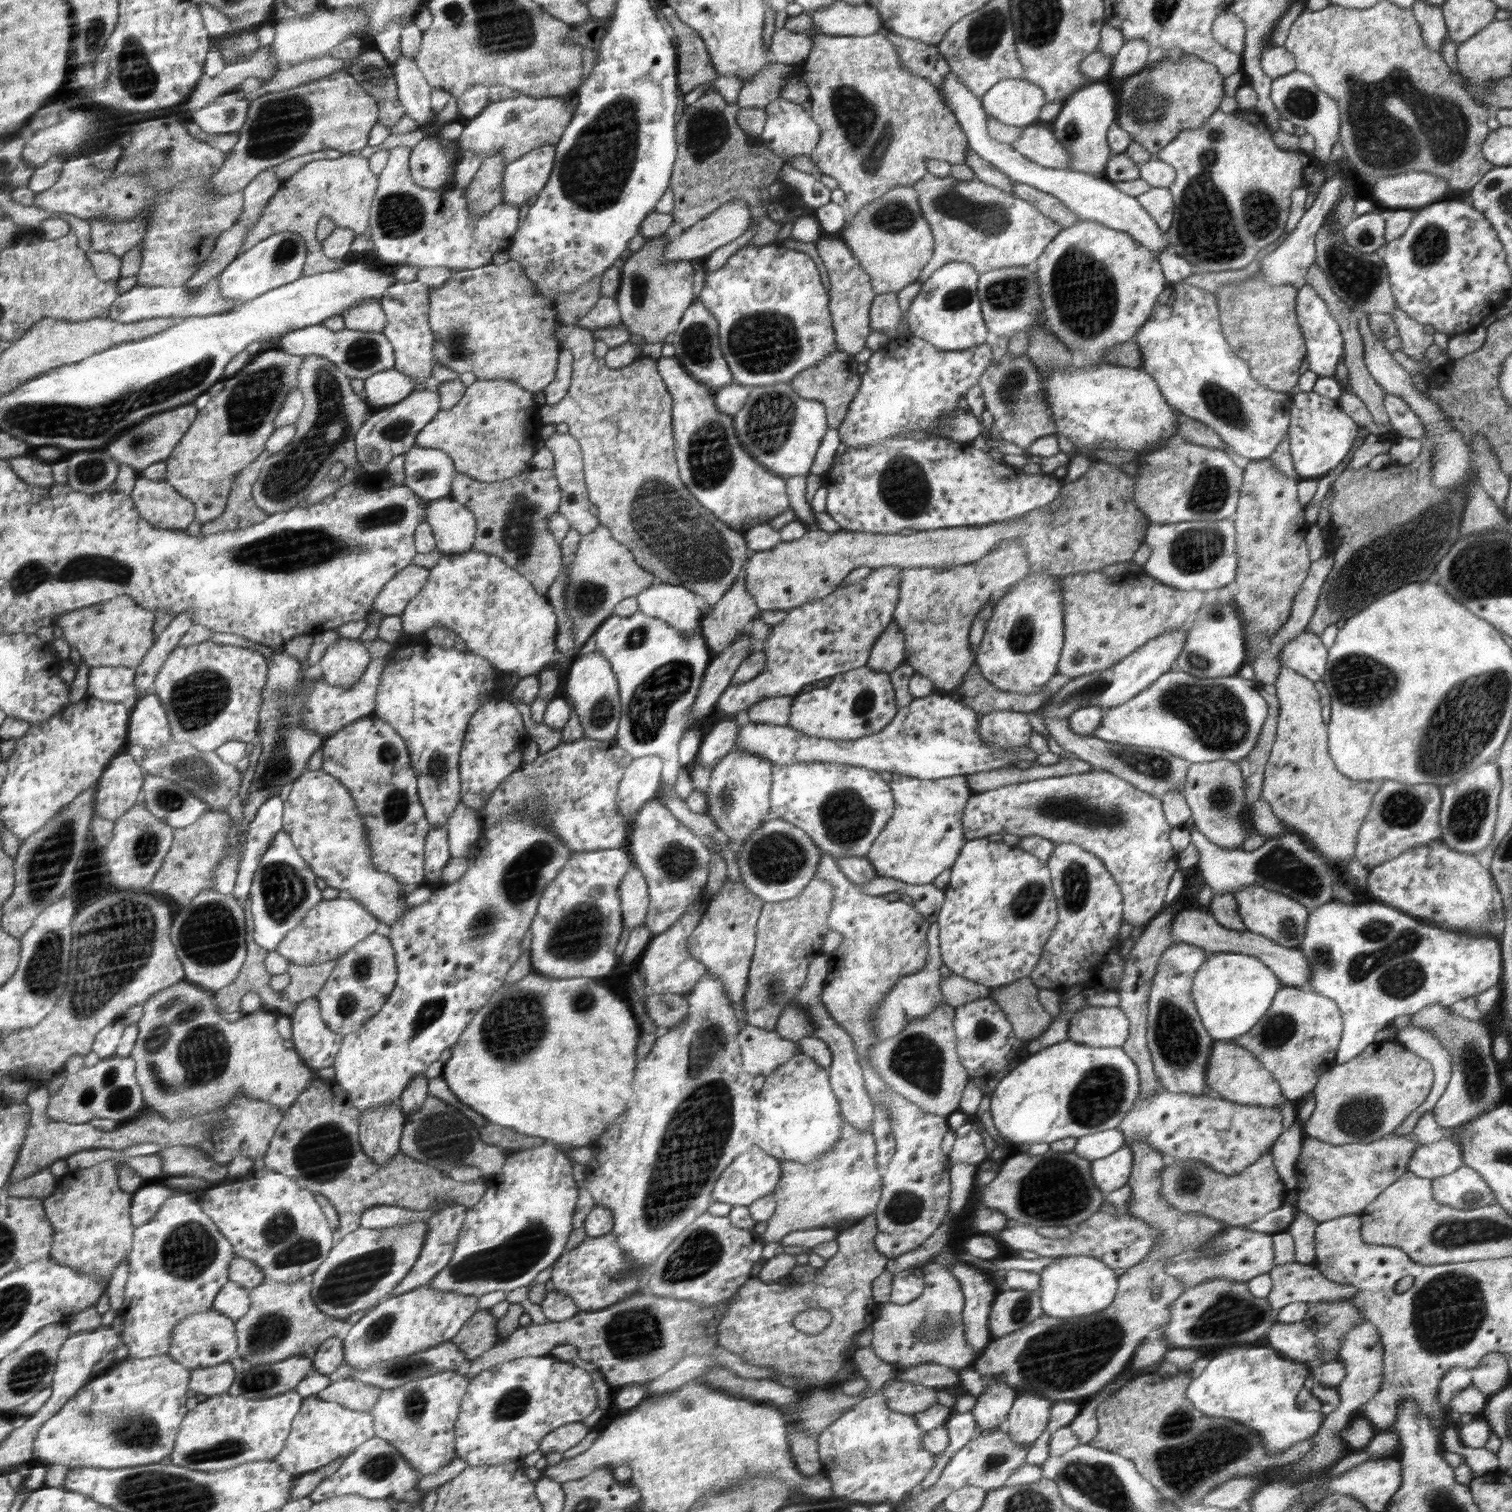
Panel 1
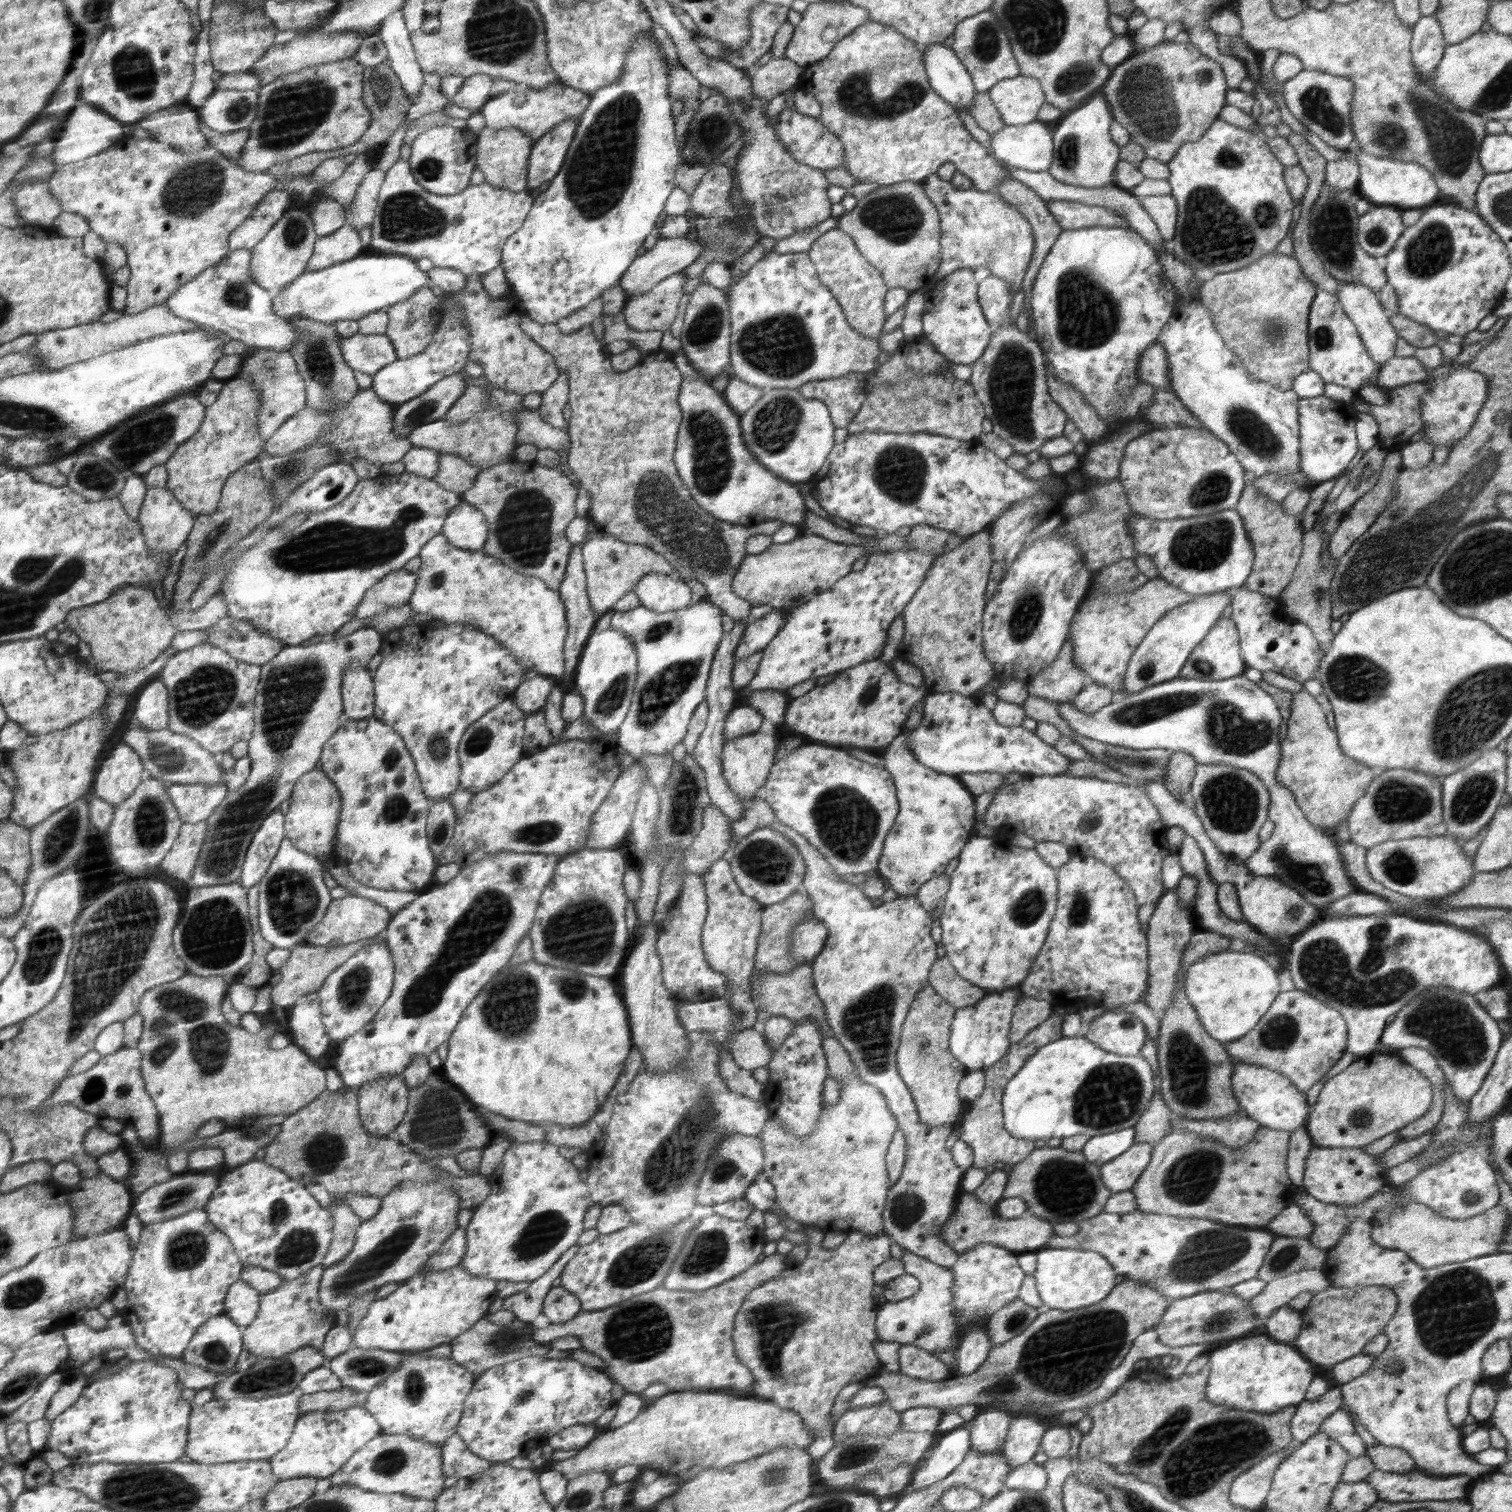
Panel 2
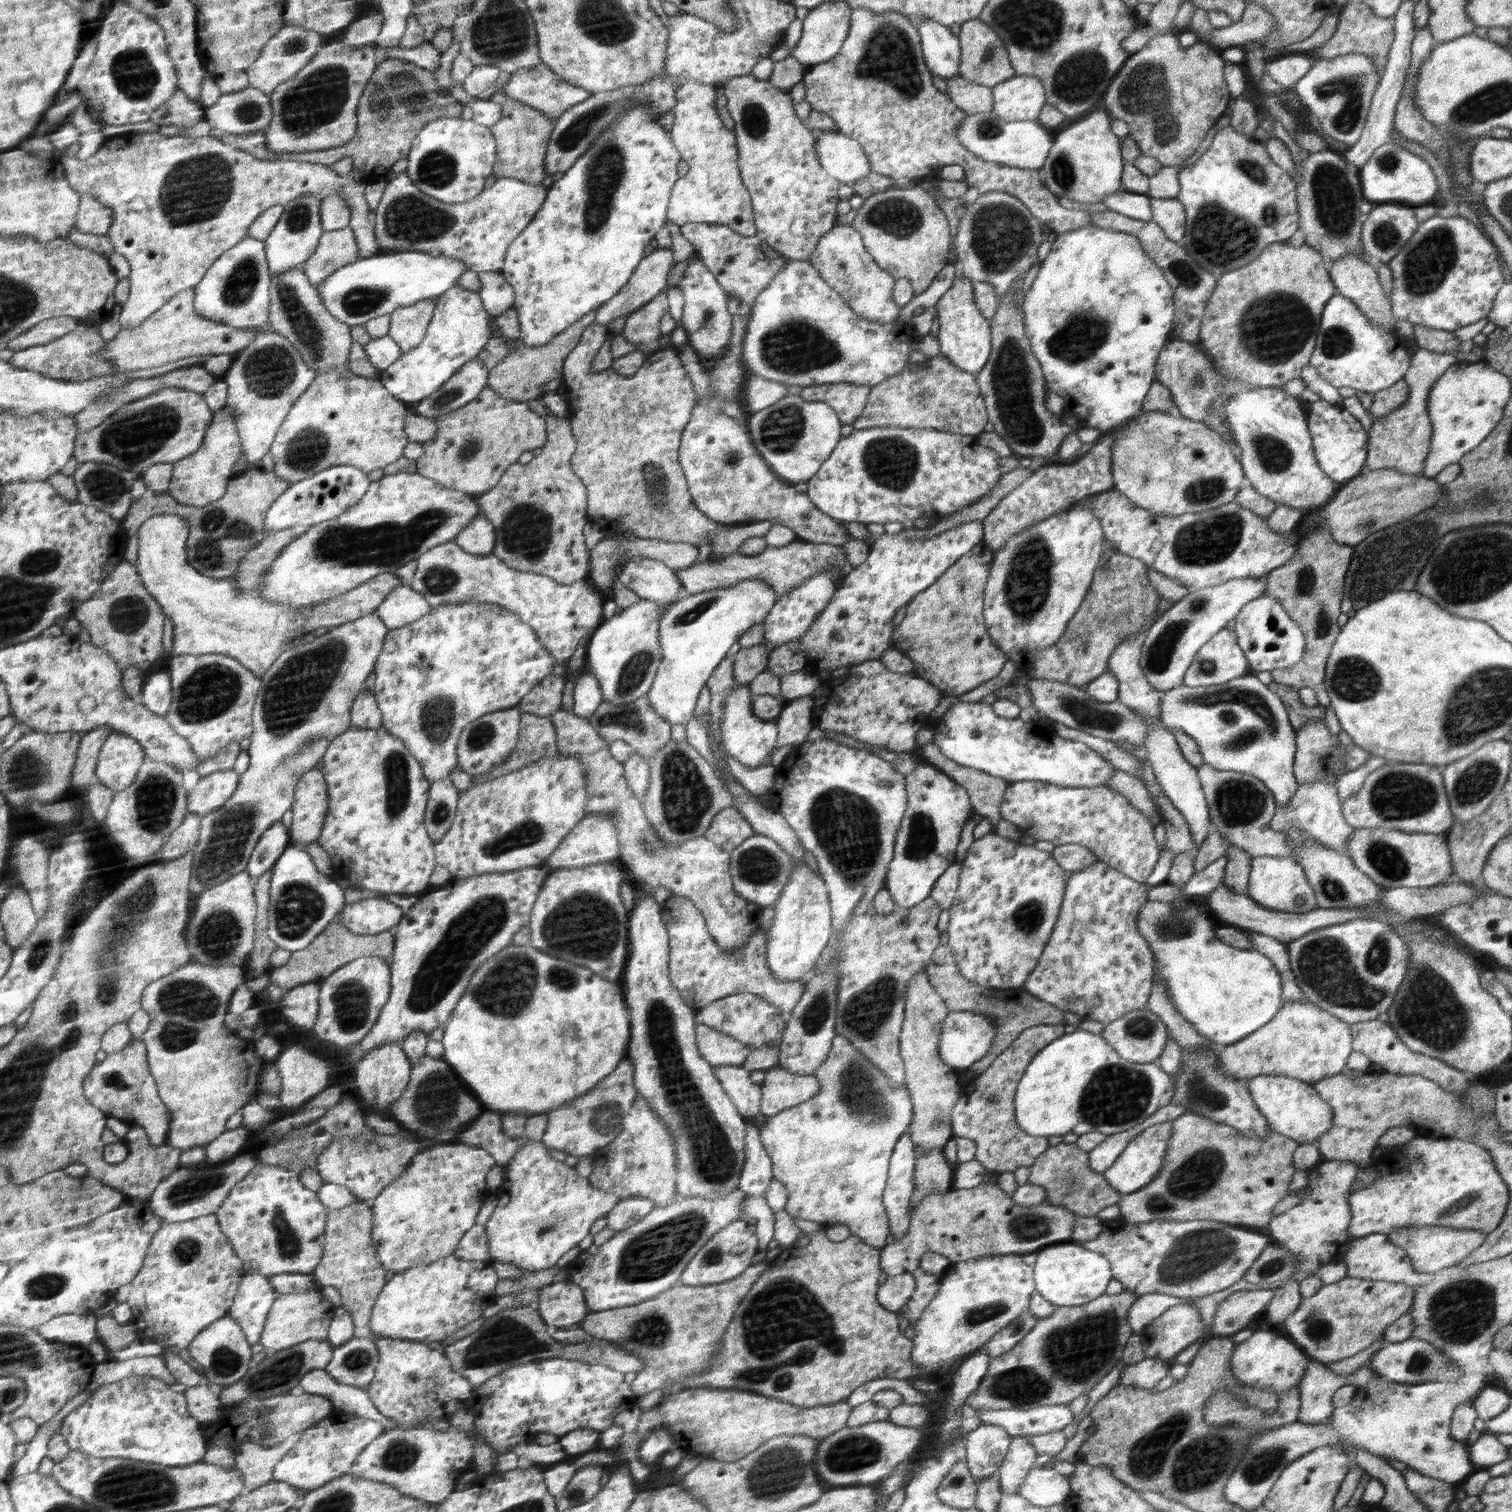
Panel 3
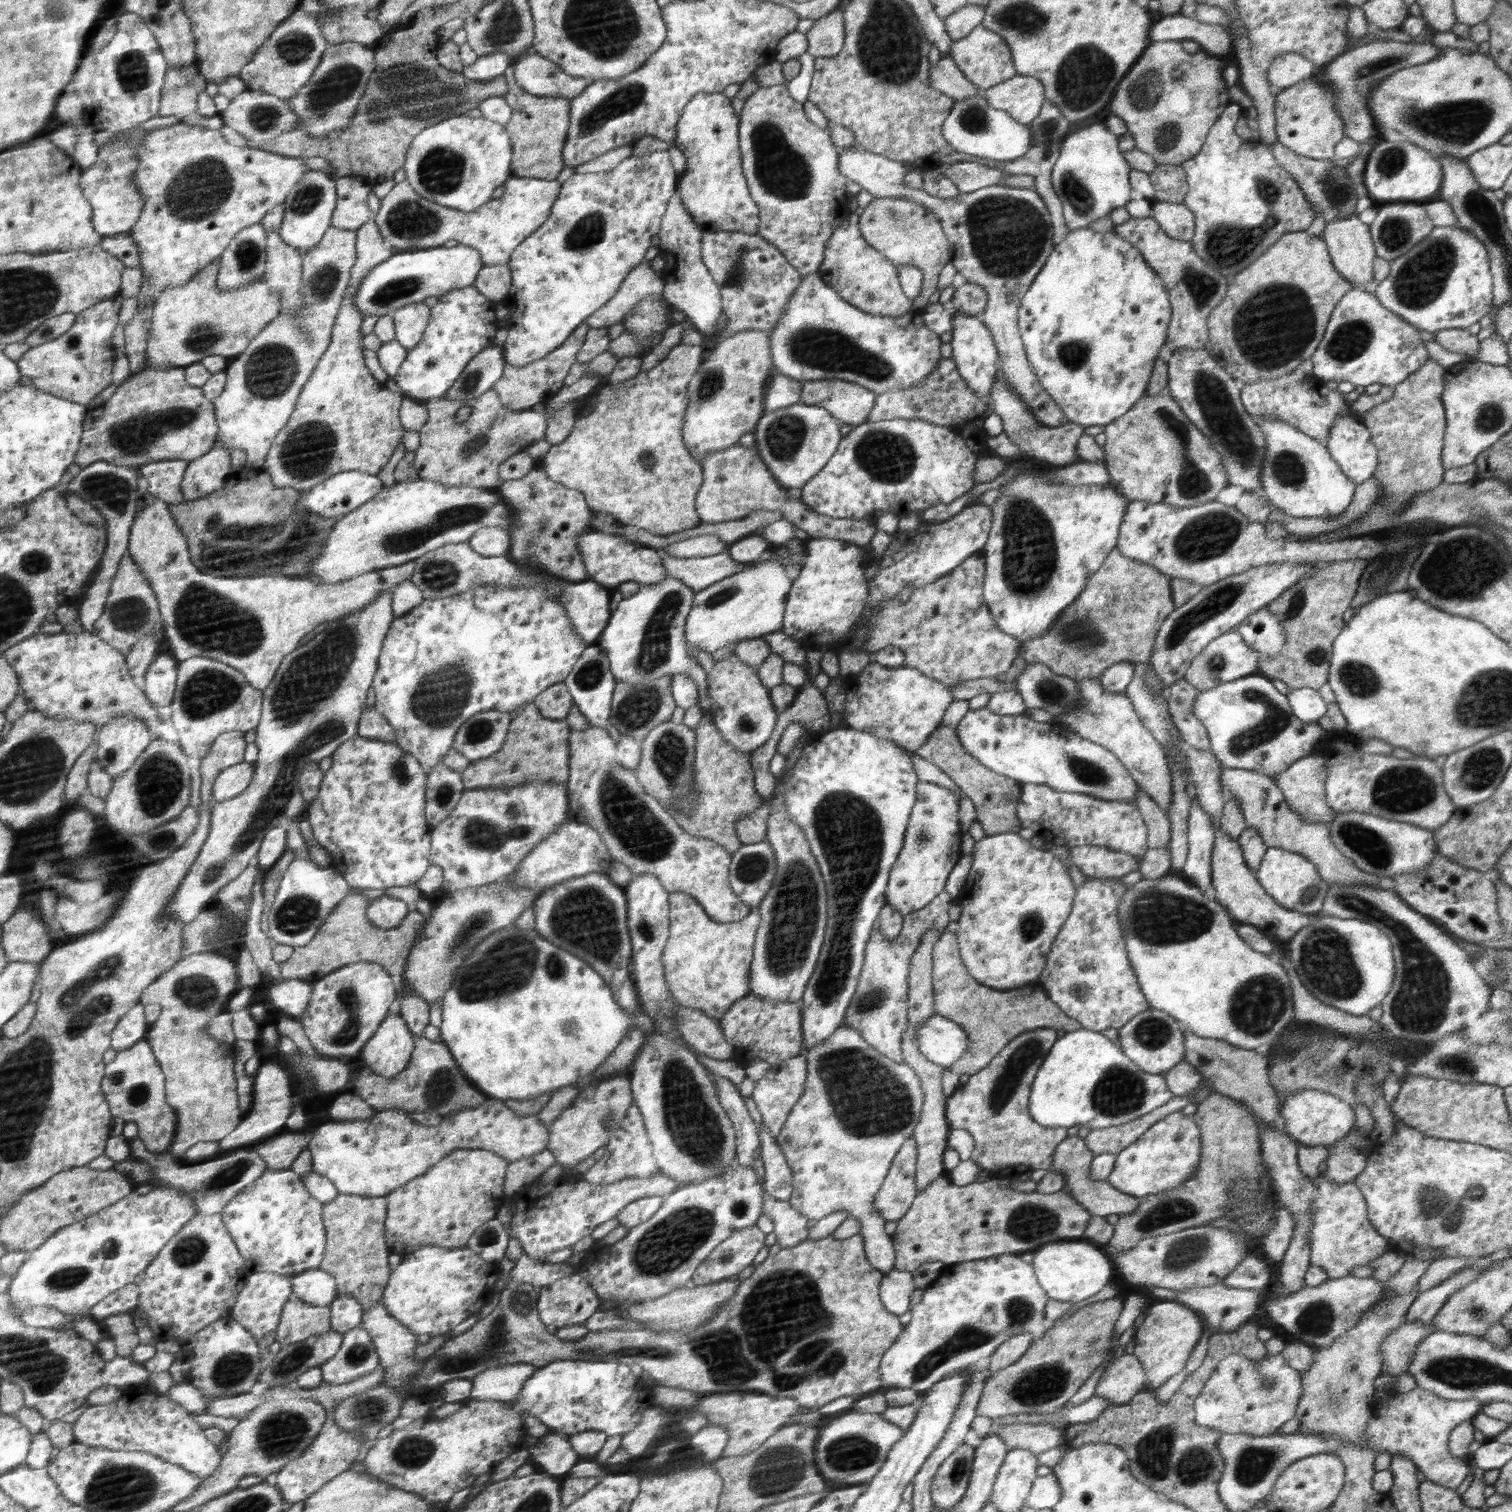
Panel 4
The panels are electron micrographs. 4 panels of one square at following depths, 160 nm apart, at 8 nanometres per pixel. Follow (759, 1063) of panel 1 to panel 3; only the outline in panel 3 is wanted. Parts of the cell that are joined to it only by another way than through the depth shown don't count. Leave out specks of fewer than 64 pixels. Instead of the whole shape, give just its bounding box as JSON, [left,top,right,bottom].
[696,1024,752,1068]

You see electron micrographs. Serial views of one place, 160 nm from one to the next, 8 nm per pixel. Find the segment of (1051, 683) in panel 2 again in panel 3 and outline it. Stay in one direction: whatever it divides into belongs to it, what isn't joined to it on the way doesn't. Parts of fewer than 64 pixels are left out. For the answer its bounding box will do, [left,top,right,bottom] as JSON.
[1032,549,1162,687]

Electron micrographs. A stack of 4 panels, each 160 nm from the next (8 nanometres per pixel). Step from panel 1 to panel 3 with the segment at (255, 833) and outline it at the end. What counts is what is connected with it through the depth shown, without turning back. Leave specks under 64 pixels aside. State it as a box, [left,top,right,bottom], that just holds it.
[245,820,293,878]

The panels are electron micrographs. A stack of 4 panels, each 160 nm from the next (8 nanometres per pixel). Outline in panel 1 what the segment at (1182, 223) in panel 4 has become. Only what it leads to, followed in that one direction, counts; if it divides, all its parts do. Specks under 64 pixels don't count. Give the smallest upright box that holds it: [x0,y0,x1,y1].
[1136,187,1173,234]

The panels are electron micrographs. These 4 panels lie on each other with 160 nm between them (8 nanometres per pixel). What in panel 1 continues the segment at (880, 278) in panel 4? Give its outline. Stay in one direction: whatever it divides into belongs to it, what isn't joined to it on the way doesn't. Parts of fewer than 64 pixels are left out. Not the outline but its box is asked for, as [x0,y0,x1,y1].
[815,236,878,356]

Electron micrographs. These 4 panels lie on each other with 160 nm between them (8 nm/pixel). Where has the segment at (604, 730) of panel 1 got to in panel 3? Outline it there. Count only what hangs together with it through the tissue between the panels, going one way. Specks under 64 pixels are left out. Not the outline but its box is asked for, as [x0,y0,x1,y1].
[586,598,670,705]

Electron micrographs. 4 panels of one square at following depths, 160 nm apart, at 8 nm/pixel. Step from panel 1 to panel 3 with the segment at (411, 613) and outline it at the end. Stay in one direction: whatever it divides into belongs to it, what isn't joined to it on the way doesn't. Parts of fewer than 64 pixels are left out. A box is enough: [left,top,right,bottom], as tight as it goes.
[408,541,606,666]

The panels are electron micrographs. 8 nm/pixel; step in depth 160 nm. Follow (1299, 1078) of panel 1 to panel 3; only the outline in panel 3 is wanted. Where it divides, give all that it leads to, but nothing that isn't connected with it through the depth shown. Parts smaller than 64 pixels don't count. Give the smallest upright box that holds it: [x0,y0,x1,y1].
[1219,999,1353,1085]

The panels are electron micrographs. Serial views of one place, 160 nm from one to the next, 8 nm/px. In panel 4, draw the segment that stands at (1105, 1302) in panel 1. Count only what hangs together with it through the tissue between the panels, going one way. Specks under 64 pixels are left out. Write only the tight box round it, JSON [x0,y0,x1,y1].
[1032,1242,1112,1305]

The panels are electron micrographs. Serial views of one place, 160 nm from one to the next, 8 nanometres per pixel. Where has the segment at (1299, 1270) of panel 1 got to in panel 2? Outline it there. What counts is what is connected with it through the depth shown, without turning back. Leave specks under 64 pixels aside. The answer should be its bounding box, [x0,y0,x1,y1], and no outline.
[1248,1269,1331,1322]

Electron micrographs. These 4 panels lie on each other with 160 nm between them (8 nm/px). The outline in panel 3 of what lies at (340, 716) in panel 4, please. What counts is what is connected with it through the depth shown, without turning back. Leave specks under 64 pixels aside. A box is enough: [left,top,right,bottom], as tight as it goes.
[191,612,388,896]

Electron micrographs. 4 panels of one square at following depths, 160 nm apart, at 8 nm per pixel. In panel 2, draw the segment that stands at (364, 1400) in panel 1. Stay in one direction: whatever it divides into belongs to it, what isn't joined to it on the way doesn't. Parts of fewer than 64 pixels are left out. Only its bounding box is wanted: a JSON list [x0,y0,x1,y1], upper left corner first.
[299,1387,360,1416]

